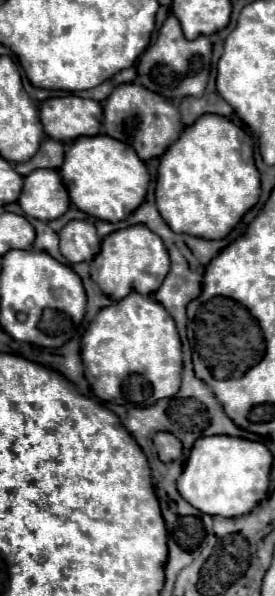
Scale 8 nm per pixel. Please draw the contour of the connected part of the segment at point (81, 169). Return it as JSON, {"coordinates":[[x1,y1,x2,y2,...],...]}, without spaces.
{"coordinates":[[108,135,76,139,66,151,60,179,80,211,110,223,126,219,144,201,150,183,148,169,138,159,136,151,116,139,108,139]]}

